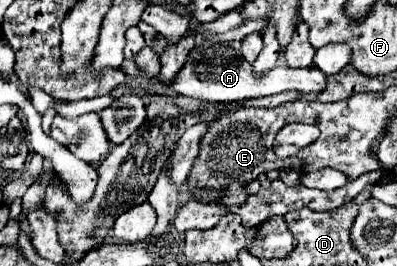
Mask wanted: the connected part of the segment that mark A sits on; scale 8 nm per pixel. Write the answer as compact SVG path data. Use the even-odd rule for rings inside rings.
M245 23L243 27L237 27L229 33L223 35L209 35L201 39L201 45L193 47L187 65L179 69L175 75L175 81L171 81L169 89L173 89L179 95L185 97L195 97L207 103L215 101L243 101L251 97L265 97L265 95L275 95L281 91L301 91L301 93L321 93L325 89L325 73L319 69L291 69L287 65L275 67L273 71L267 73L253 73L251 65L243 61L241 57L241 39L249 33L249 25Z

